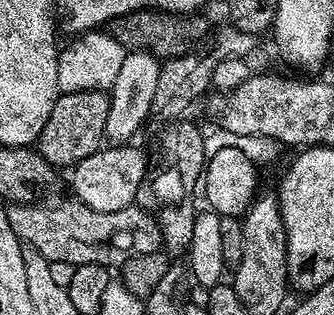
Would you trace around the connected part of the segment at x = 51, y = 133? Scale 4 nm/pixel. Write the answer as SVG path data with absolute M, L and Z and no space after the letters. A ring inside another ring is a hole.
M101 89L59 95L52 107L52 115L48 115L48 123L44 123L44 131L40 131L38 136L36 148L39 155L55 167L73 167L88 159L88 155L97 153L104 145L110 118L110 98L111 94Z

